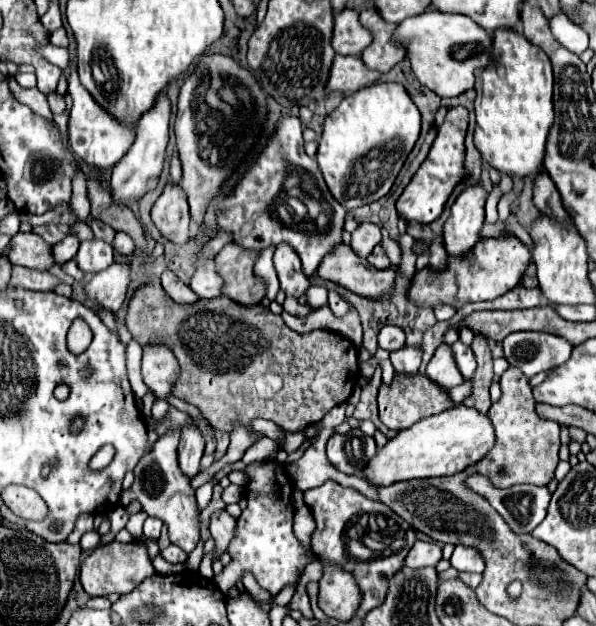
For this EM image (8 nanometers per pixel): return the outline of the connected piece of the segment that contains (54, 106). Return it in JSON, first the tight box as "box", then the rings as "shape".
{"box":[47,92,66,114],"shape":[[[56,92],[47,95],[47,100],[53,114],[61,114],[66,109],[63,96],[59,96]]]}

